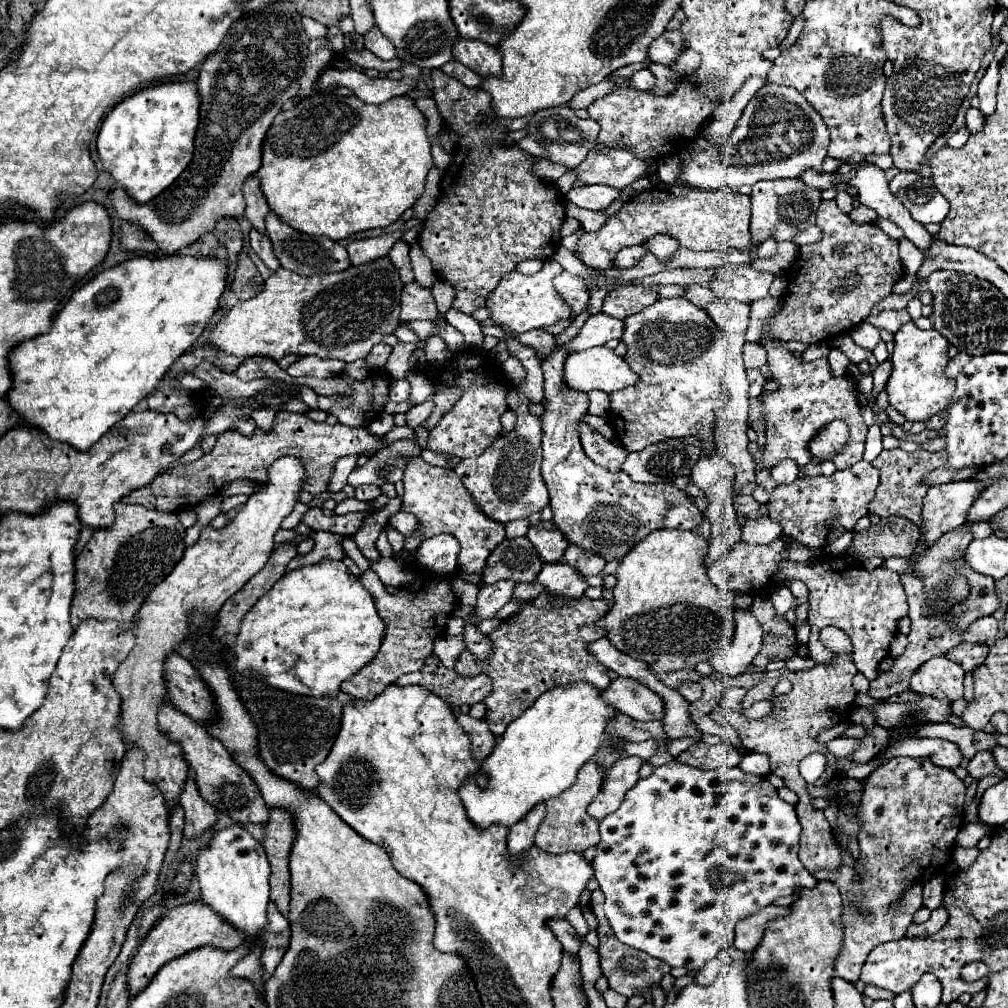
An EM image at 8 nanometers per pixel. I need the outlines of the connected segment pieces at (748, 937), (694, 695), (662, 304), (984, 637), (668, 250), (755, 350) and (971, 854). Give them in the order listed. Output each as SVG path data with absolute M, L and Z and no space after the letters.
M767 906L755 916L741 920L735 930L735 946L743 952L753 952L753 948L757 948L757 942L761 942L761 936L765 934L769 920L775 920L777 916L785 916L785 914L789 914L789 908Z
M687 680L687 682L681 682L681 684L677 686L677 692L679 692L687 702L695 702L695 700L701 698L703 688L701 688L699 682L691 682L691 680Z
M661 298L643 312L625 318L625 334L621 338L627 344L625 360L639 374L639 382L609 394L609 422L627 452L643 450L665 438L685 436L703 440L703 456L715 450L715 418L729 402L729 392L723 386L723 364L719 362L719 352L715 352L719 336L721 330L713 318L685 298Z
M983 616L979 620L975 620L963 634L963 640L965 642L971 642L971 644L985 644L985 642L991 642L999 632L999 626L997 626L997 620L993 616Z
M653 236L649 242L647 242L647 248L649 248L649 252L651 254L655 254L657 258L669 258L669 256L673 256L675 252L677 252L677 248L679 248L679 244L673 240L673 238L669 238L669 236Z
M747 342L743 348L745 368L761 368L767 362L767 352L759 342Z
M955 846L955 850L953 850L953 860L959 864L959 868L961 868L961 870L965 870L967 866L971 866L971 864L975 862L977 854L979 854L979 850L977 850L977 848L963 848L963 846Z

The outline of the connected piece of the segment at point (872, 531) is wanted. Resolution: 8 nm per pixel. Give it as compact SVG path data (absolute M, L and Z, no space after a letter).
M901 516L881 518L879 524L853 536L853 542L859 542L861 562L873 556L909 558L917 546L917 540L919 540L919 526Z

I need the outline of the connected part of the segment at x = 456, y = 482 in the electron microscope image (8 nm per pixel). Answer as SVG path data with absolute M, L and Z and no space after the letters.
M423 458L415 462L411 460L409 464L411 468L405 470L405 496L401 510L421 518L421 536L411 536L409 540L405 540L405 548L415 550L423 540L435 534L453 534L461 542L461 552L457 558L459 568L483 574L487 556L499 542L505 540L505 526L489 520L489 516L485 516L481 508L477 508L477 502L473 500L473 496L469 496L463 482L451 468L431 466L423 462Z

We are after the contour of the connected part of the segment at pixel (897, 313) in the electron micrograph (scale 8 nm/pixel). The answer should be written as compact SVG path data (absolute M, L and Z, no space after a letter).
M881 310L877 316L869 316L867 322L871 322L879 330L897 332L905 322L909 322L911 316L907 310Z

